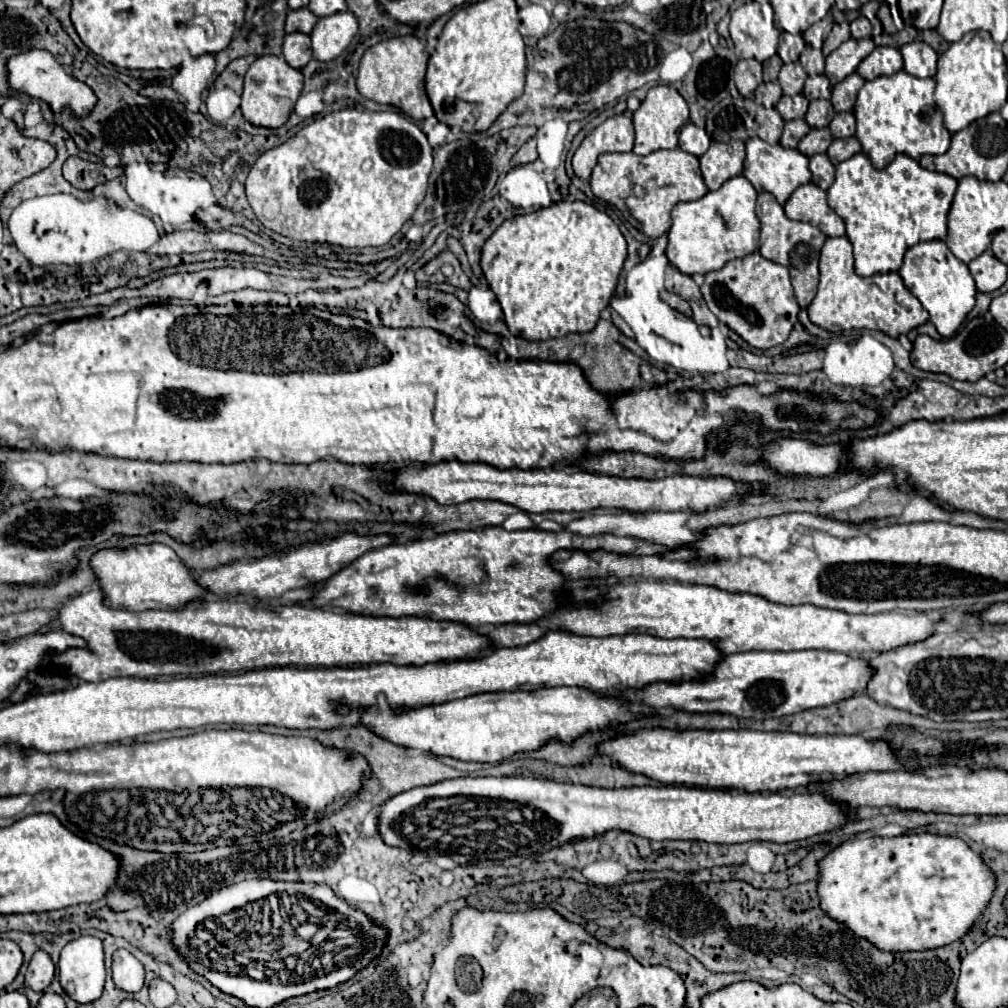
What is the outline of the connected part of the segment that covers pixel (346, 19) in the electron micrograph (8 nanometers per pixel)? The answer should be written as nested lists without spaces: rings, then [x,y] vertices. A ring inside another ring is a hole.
[[[337,12],[319,18],[311,32],[313,58],[321,62],[335,60],[357,34],[357,18],[351,12]]]

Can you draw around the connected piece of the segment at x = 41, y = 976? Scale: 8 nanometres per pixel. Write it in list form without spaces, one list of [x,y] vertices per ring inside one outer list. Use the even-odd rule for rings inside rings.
[[[37,950],[25,972],[27,986],[33,988],[35,992],[43,992],[51,984],[53,976],[55,976],[53,960],[49,958],[49,954],[45,950]]]

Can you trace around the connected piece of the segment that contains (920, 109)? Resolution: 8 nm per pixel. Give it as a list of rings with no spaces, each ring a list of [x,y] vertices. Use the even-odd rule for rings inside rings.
[[[903,70],[865,82],[853,108],[857,118],[855,138],[861,142],[863,154],[869,156],[875,168],[885,168],[895,154],[907,154],[913,160],[919,160],[925,154],[937,156],[947,152],[951,134],[943,126],[943,116],[935,106],[933,92],[933,78],[915,78]]]

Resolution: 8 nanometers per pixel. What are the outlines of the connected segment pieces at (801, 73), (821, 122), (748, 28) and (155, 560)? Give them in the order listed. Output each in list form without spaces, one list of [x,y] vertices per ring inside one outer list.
[[[799,62],[785,64],[785,66],[781,68],[781,72],[779,72],[779,84],[781,84],[781,88],[783,88],[783,94],[787,94],[787,96],[801,94],[805,78],[807,78],[807,72],[801,68]]]
[[[813,100],[805,114],[805,120],[811,128],[825,128],[835,116],[835,110],[829,100]]]
[[[745,2],[737,10],[733,10],[731,22],[729,22],[729,32],[731,32],[731,40],[735,44],[737,56],[739,58],[755,58],[759,62],[769,60],[777,52],[777,44],[779,44],[781,34],[775,28],[774,11],[768,2],[762,4],[759,2]]]
[[[139,544],[123,550],[101,550],[91,558],[91,566],[105,592],[105,604],[119,610],[149,610],[149,608],[181,608],[193,596],[205,596],[205,588],[197,584],[191,570],[181,564],[179,556],[165,544]]]

